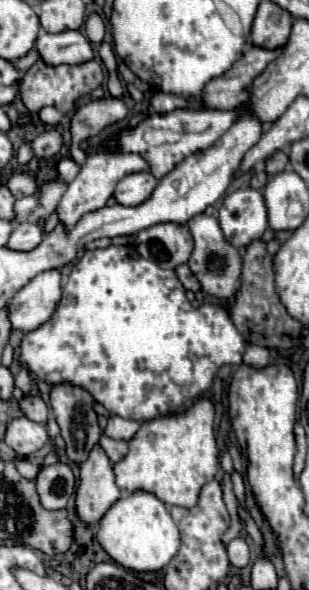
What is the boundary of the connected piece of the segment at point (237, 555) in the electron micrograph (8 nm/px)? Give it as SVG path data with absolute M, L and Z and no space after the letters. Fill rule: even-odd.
M241 537L233 539L233 541L227 545L227 553L229 553L231 565L237 567L237 569L243 569L243 567L249 563L249 547L247 547L247 543L245 543Z

